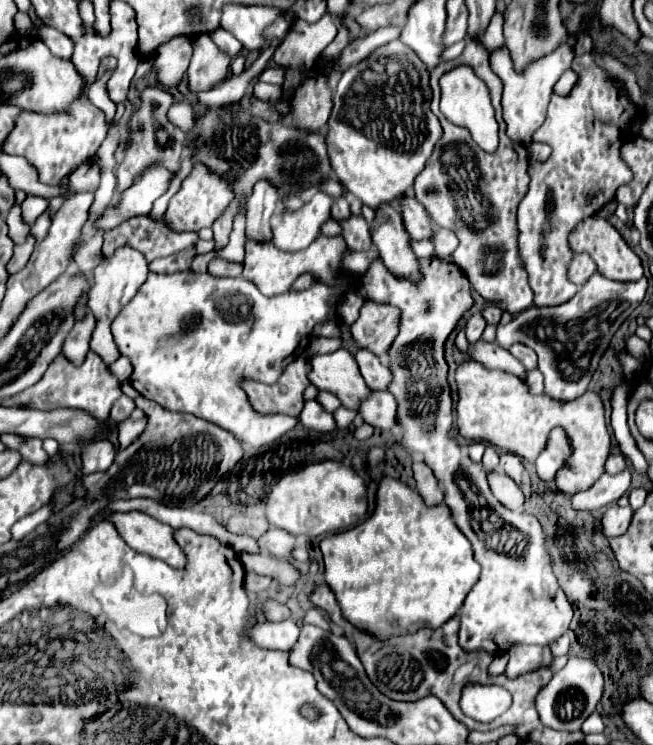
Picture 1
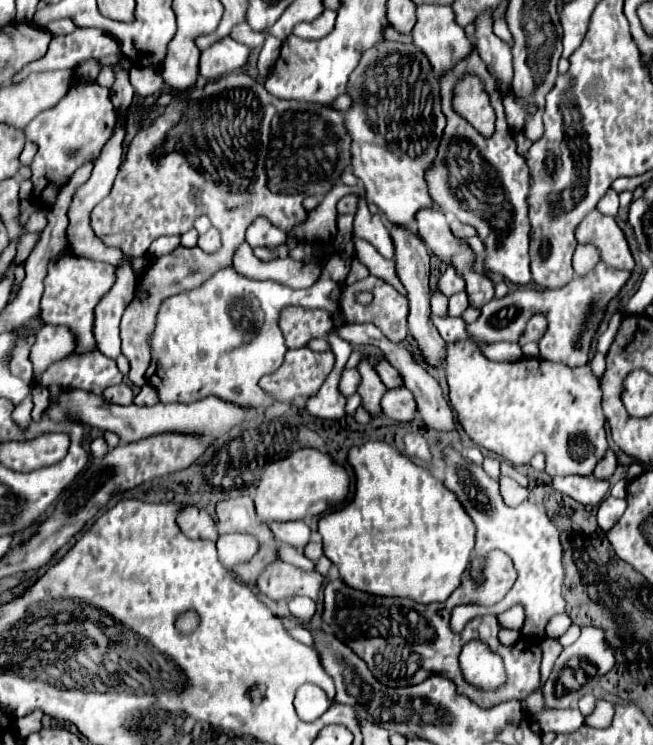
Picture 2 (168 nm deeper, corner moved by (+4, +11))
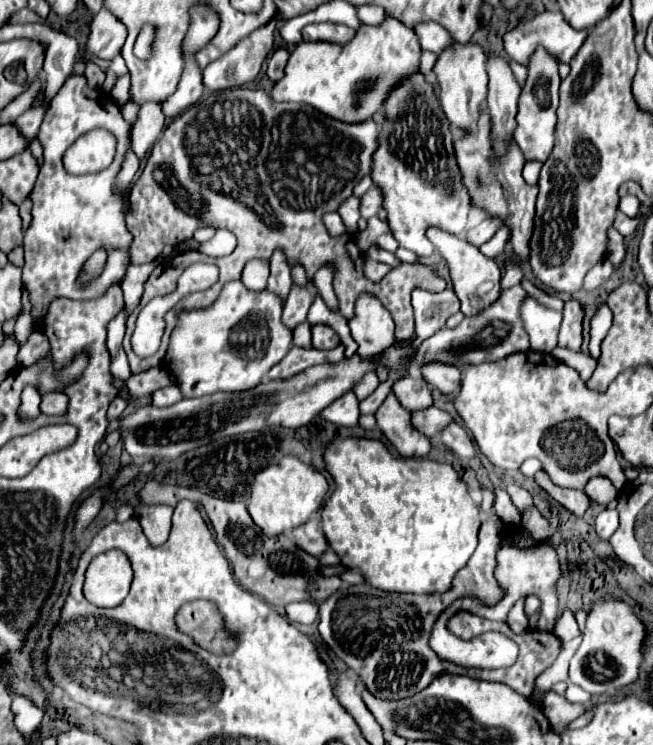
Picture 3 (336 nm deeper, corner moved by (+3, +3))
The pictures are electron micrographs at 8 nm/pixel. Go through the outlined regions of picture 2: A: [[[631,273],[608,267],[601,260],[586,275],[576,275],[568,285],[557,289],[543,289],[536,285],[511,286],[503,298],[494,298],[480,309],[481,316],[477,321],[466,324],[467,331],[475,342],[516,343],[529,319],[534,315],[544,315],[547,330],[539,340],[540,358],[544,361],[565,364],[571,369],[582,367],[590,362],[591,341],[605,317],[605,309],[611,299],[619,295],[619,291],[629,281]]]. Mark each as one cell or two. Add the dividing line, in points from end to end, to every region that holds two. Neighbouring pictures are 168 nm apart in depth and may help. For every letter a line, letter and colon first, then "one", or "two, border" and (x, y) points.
A: one

